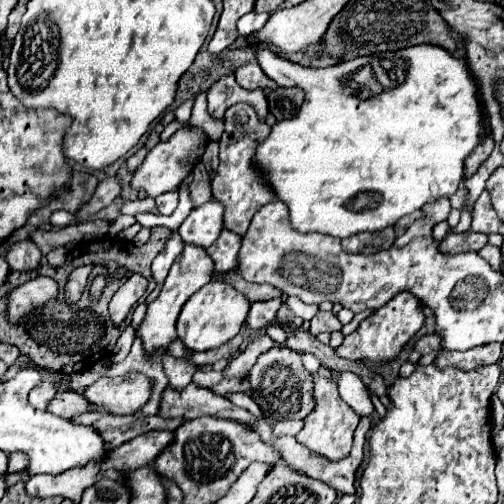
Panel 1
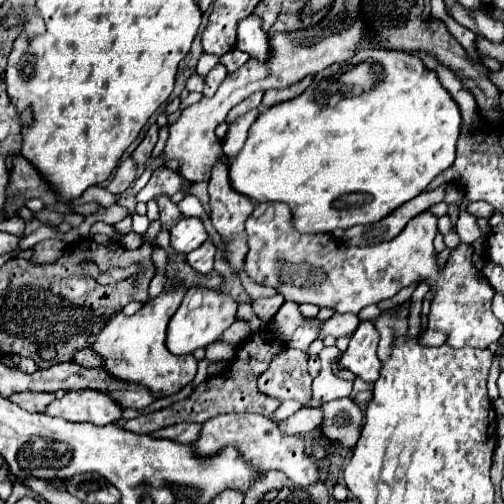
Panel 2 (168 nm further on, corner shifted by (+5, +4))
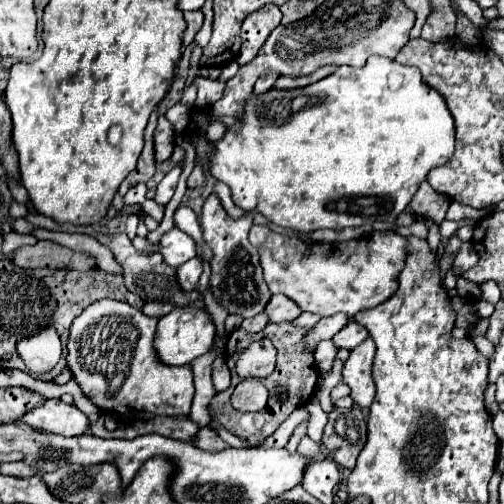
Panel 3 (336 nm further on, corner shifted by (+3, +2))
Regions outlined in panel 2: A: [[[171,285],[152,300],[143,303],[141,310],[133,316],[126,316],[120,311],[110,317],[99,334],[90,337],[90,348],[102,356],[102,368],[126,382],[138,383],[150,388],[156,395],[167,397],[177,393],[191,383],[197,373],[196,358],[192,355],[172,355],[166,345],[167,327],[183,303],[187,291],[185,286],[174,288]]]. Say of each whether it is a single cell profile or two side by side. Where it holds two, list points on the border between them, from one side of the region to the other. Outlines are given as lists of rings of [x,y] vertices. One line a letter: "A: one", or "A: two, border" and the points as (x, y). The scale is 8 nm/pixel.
A: one

